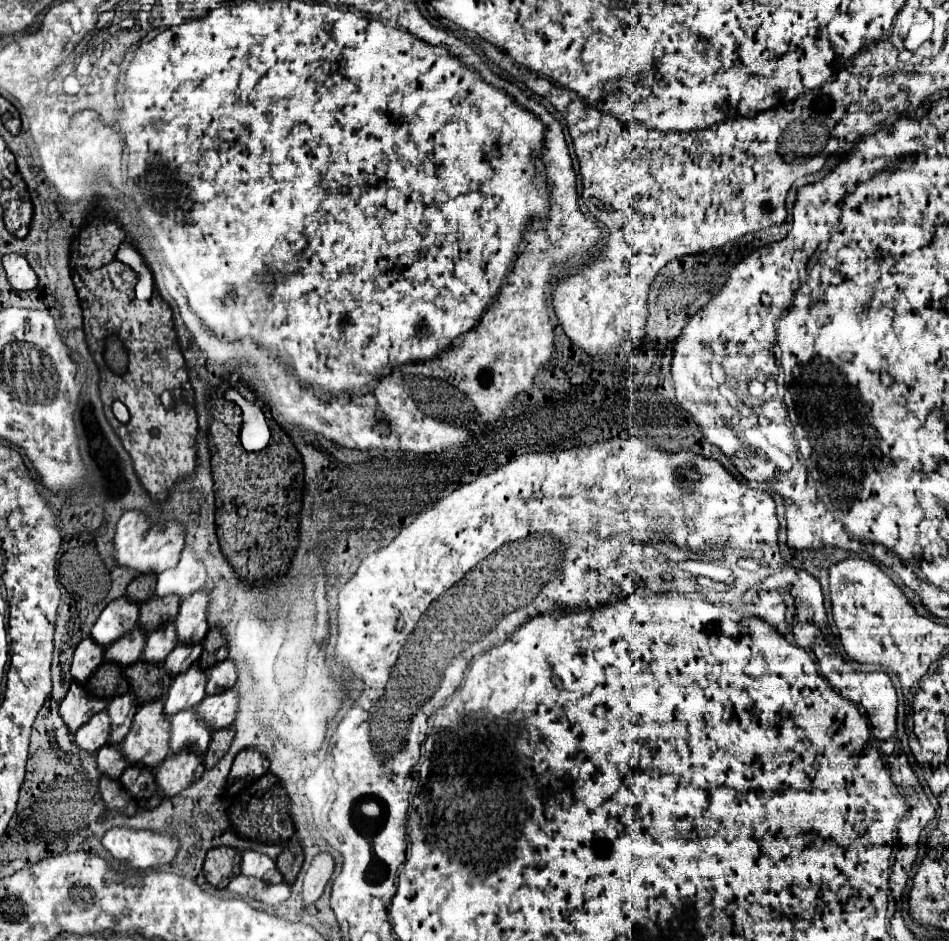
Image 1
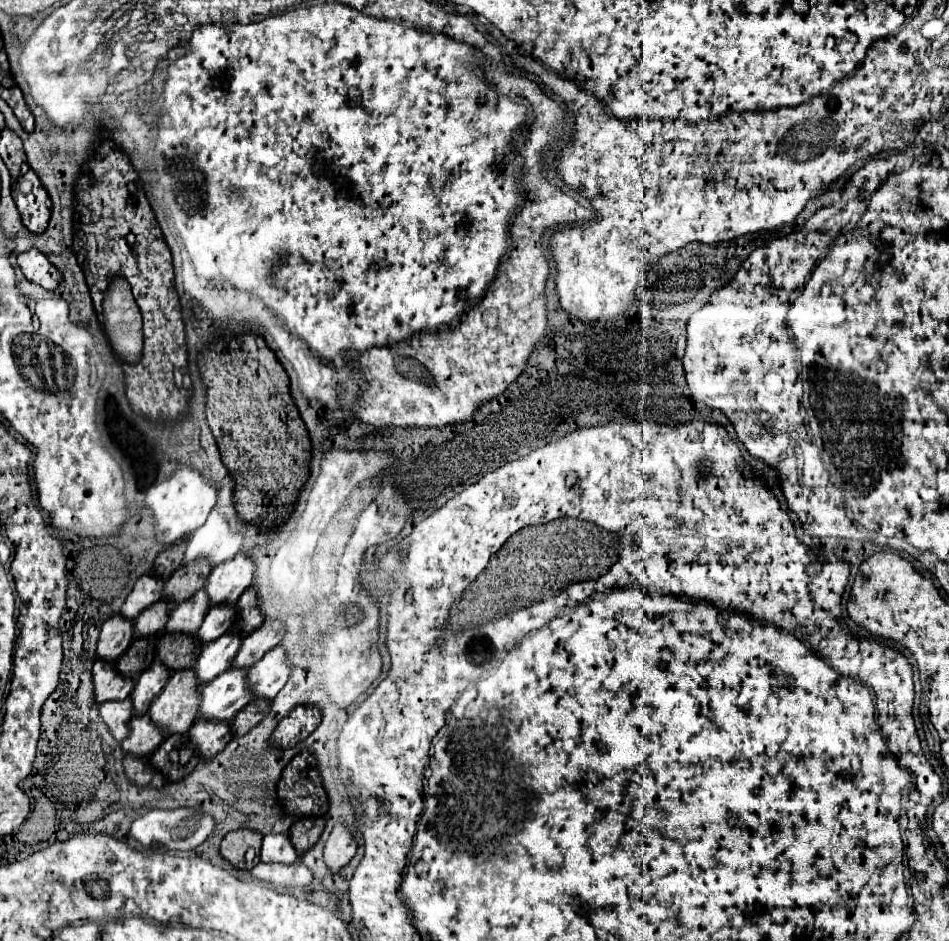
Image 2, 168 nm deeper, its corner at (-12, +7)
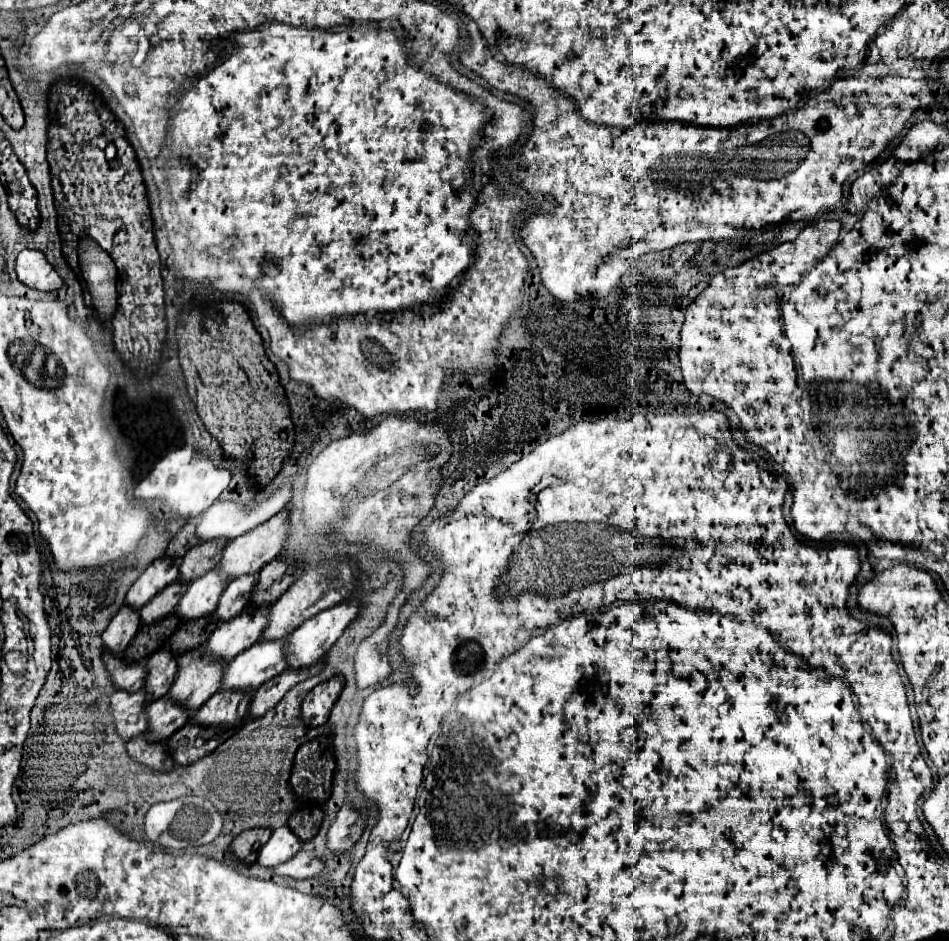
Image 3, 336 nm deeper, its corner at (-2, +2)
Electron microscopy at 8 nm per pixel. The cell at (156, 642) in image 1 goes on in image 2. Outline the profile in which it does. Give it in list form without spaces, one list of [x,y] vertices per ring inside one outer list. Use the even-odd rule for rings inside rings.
[[[200,589],[196,591],[190,599],[182,601],[170,615],[168,623],[166,623],[166,631],[172,633],[172,631],[182,631],[182,633],[196,633],[210,609],[210,601],[206,597],[204,601],[204,595],[206,589]]]

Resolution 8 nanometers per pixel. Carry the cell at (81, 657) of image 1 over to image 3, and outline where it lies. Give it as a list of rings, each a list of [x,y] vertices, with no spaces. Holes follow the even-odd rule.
[[[122,606],[102,634],[104,648],[108,648],[112,654],[122,654],[130,640],[134,638],[134,634],[138,632],[138,628],[140,628],[138,612],[132,610],[130,606]]]

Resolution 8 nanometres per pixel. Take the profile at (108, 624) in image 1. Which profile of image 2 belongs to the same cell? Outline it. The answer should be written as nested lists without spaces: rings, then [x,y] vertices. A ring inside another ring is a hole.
[[[142,575],[132,593],[128,595],[126,603],[122,605],[122,615],[126,619],[134,619],[138,613],[142,613],[146,607],[150,607],[152,603],[162,599],[162,589],[164,589],[164,581],[156,579],[154,575]]]

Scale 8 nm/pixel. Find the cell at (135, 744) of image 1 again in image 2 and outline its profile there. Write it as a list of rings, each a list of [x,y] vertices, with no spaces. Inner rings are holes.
[[[194,669],[176,671],[158,699],[152,703],[148,715],[152,721],[172,733],[186,733],[196,719],[196,705],[200,705],[200,689],[196,685]]]

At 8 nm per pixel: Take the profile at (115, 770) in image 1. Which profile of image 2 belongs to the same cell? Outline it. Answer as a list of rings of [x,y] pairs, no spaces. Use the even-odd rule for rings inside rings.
[[[148,715],[134,717],[130,723],[130,729],[132,731],[128,739],[122,741],[124,753],[136,753],[140,757],[146,757],[146,755],[152,755],[166,739],[166,733],[160,727],[156,727]]]

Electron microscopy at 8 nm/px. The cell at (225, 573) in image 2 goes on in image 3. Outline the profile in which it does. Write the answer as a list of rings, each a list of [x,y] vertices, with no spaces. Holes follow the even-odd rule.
[[[288,510],[278,512],[268,522],[246,532],[242,538],[230,542],[220,558],[218,572],[228,580],[236,580],[246,574],[258,574],[258,570],[272,562],[286,540]]]

